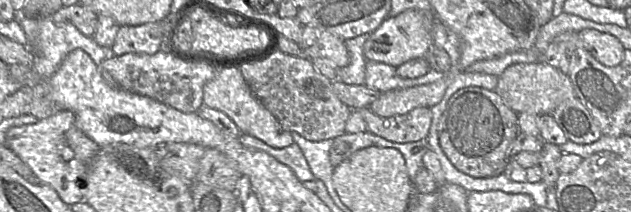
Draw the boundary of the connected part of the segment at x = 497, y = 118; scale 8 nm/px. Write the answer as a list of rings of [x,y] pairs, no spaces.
[[[466,87],[460,89],[456,93],[454,93],[449,99],[445,111],[439,119],[439,144],[444,154],[450,160],[450,162],[461,172],[474,177],[474,178],[491,178],[502,175],[507,172],[507,176],[509,177],[509,164],[511,162],[510,157],[510,147],[517,137],[518,134],[518,114],[508,108],[501,97],[496,93],[495,90],[488,90],[480,87]]]

